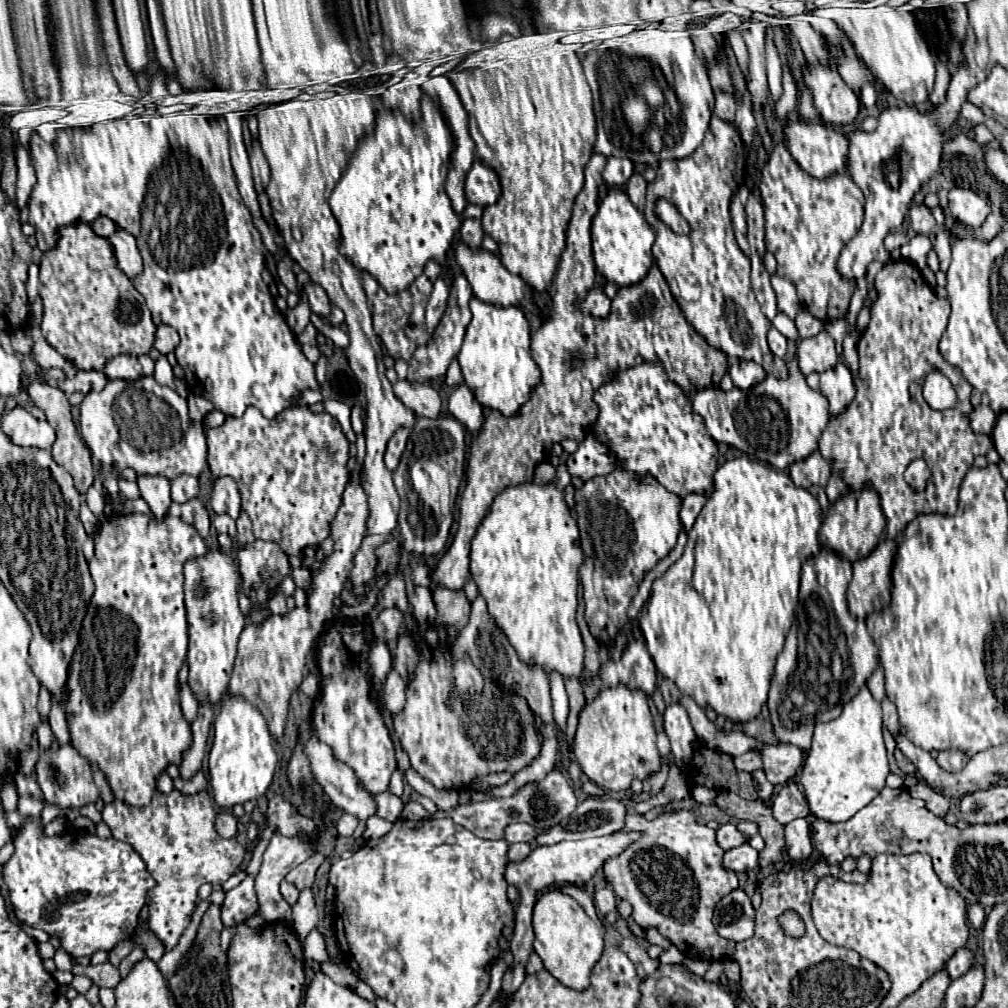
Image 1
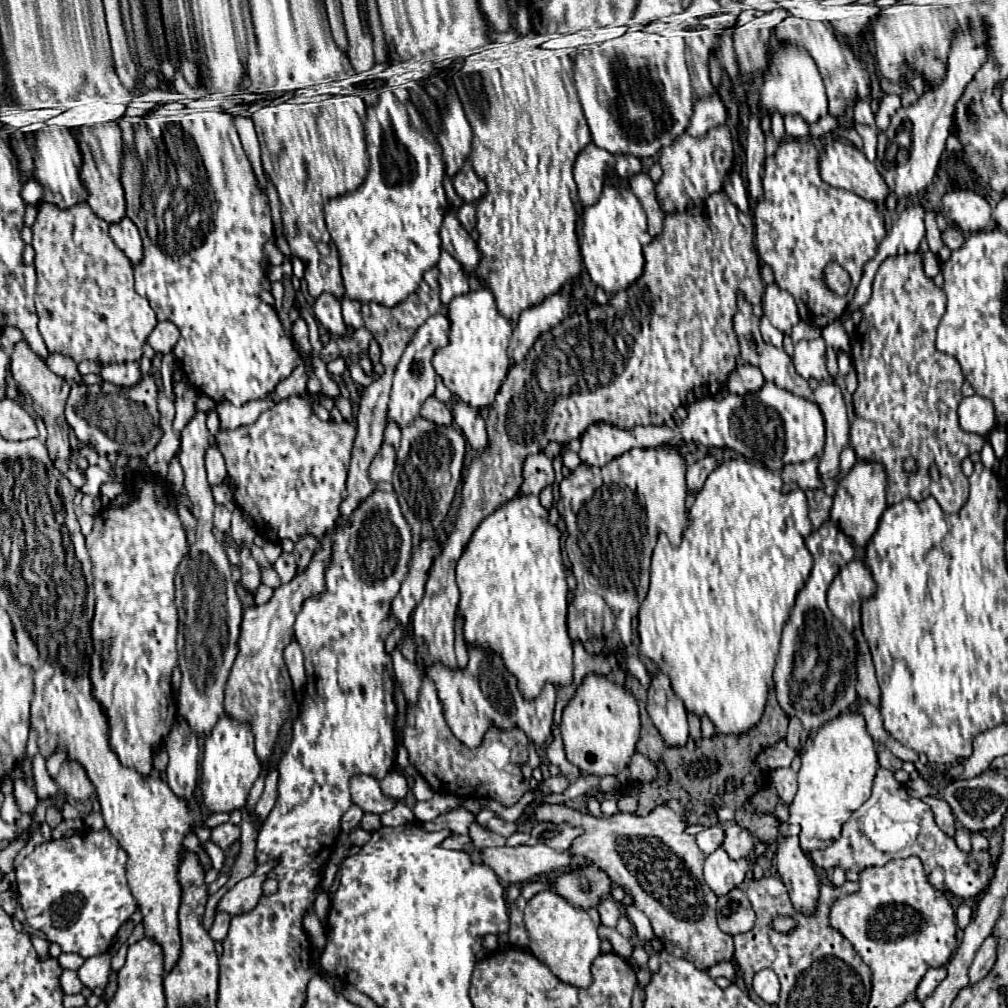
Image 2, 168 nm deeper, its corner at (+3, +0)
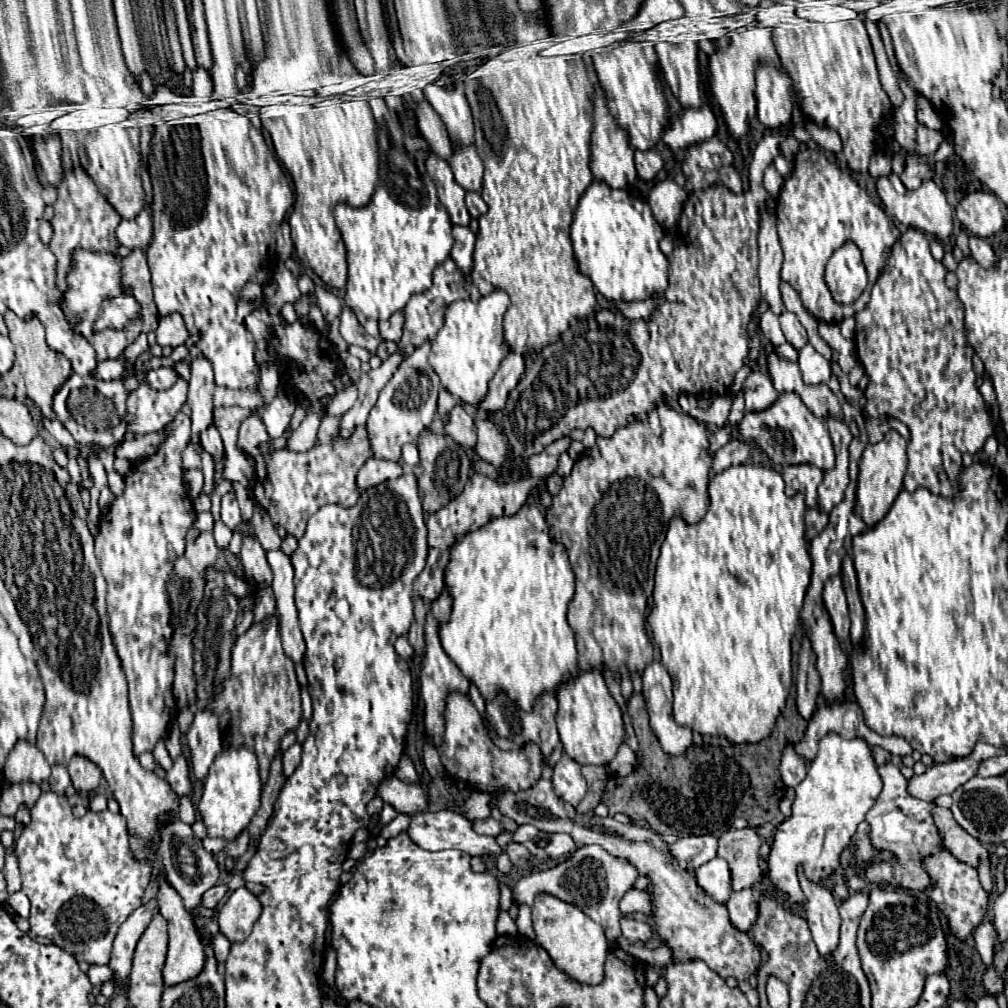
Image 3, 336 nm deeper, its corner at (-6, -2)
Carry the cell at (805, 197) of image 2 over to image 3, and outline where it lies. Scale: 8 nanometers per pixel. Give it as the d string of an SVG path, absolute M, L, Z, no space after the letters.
M805 148L797 154L793 172L785 180L779 196L781 200L777 198L777 232L785 254L781 278L797 290L803 306L817 320L839 324L849 314L849 310L843 304L835 304L833 296L829 294L829 286L823 286L827 260L831 258L835 248L843 244L843 240L855 240L863 250L869 284L851 306L851 310L858 312L869 302L869 292L887 258L891 256L891 248L899 238L899 230L883 212L883 208L875 204L863 188L857 186L853 176L831 162L821 150Z

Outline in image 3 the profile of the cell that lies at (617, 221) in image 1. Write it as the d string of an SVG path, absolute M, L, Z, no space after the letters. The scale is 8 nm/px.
M593 180L591 186L585 190L585 194L579 200L579 206L575 210L573 226L571 226L571 240L573 240L573 252L579 266L579 272L587 276L593 284L593 288L607 300L623 300L623 302L635 302L645 300L657 290L667 288L667 274L669 274L669 262L665 254L659 250L659 242L663 238L665 230L657 224L657 220L651 214L651 208L645 200L631 196L627 190L613 190L605 182Z

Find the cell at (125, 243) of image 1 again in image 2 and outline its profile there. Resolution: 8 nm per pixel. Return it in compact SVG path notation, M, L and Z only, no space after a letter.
M122 218L116 224L110 224L110 238L114 244L128 256L128 260L136 266L142 260L142 240L138 234L138 228L130 218Z

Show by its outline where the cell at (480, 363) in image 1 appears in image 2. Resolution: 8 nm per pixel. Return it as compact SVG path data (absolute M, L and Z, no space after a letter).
M488 288L456 296L448 304L448 318L450 344L438 350L434 356L434 368L444 378L450 392L462 402L474 408L490 408L510 370L508 346L512 340L514 322L498 312L494 294Z

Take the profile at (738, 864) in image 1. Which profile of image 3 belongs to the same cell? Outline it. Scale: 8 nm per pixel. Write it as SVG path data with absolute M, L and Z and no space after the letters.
M709 860L707 864L699 866L695 872L693 872L695 880L697 880L697 886L703 888L715 902L721 902L725 904L729 900L729 894L731 894L731 872L727 868L727 862L725 860Z

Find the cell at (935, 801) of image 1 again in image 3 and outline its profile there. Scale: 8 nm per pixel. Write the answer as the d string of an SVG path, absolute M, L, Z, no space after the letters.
M933 806L931 816L933 816L937 832L943 840L943 846L957 860L961 860L973 868L977 868L981 860L989 860L987 848L983 844L979 844L979 840L975 840L973 836L967 836L967 832L963 832L963 828L959 828L959 824L955 824L955 818L951 816L949 808Z

